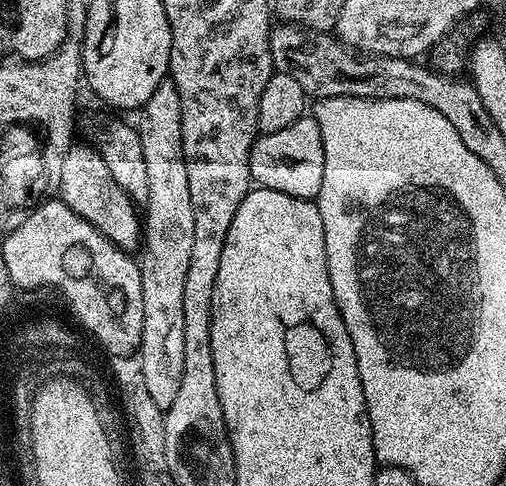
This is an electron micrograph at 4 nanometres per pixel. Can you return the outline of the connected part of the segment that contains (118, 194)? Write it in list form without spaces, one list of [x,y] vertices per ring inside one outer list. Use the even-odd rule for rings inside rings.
[[[74,144],[70,152],[66,152],[66,160],[62,160],[62,180],[58,194],[74,213],[94,224],[94,228],[98,228],[98,232],[102,232],[102,236],[109,238],[115,246],[132,252],[135,246],[137,249],[141,245],[141,215],[132,211],[133,203],[120,191],[114,176],[110,176],[110,168],[106,168],[106,160],[102,160],[95,145]]]

